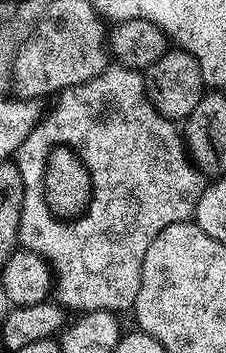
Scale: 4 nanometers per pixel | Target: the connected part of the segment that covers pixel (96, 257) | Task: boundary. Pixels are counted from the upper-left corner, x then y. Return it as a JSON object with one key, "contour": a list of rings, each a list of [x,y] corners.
{"contour":[[[116,63],[99,73],[94,79],[66,89],[55,98],[54,104],[60,111],[68,111],[68,139],[78,147],[84,159],[90,159],[90,169],[96,183],[96,201],[92,209],[92,225],[104,221],[106,207],[106,227],[92,227],[92,243],[80,243],[82,239],[66,239],[66,237],[88,237],[80,235],[86,221],[70,227],[70,231],[62,227],[52,227],[42,219],[42,213],[26,213],[26,223],[20,223],[20,245],[25,249],[42,255],[52,266],[58,278],[59,304],[69,310],[91,311],[93,309],[131,310],[138,299],[138,287],[142,275],[142,259],[146,259],[146,251],[150,243],[166,227],[174,223],[192,221],[196,215],[198,199],[204,193],[205,178],[195,168],[189,158],[186,142],[178,128],[177,122],[166,119],[150,103],[148,92],[144,86],[144,75],[139,69],[125,69]]]}

